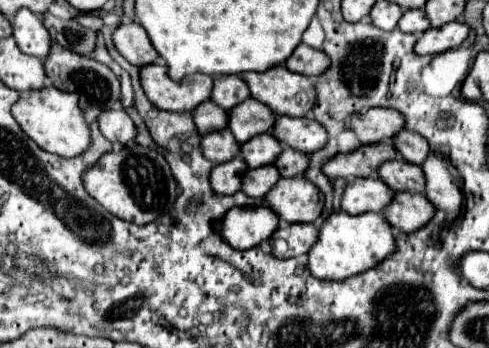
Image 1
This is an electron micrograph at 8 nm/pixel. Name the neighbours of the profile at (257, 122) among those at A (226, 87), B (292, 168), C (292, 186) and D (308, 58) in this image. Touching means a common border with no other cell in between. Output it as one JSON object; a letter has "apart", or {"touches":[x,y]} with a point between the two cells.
{"A":{"touches":[239,104]},"B":"apart","C":"apart","D":"apart"}

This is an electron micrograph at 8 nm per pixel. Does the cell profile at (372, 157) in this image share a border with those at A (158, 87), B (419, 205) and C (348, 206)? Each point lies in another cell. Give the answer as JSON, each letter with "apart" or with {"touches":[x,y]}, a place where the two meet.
{"A":"apart","B":"apart","C":{"touches":[361,177]}}

